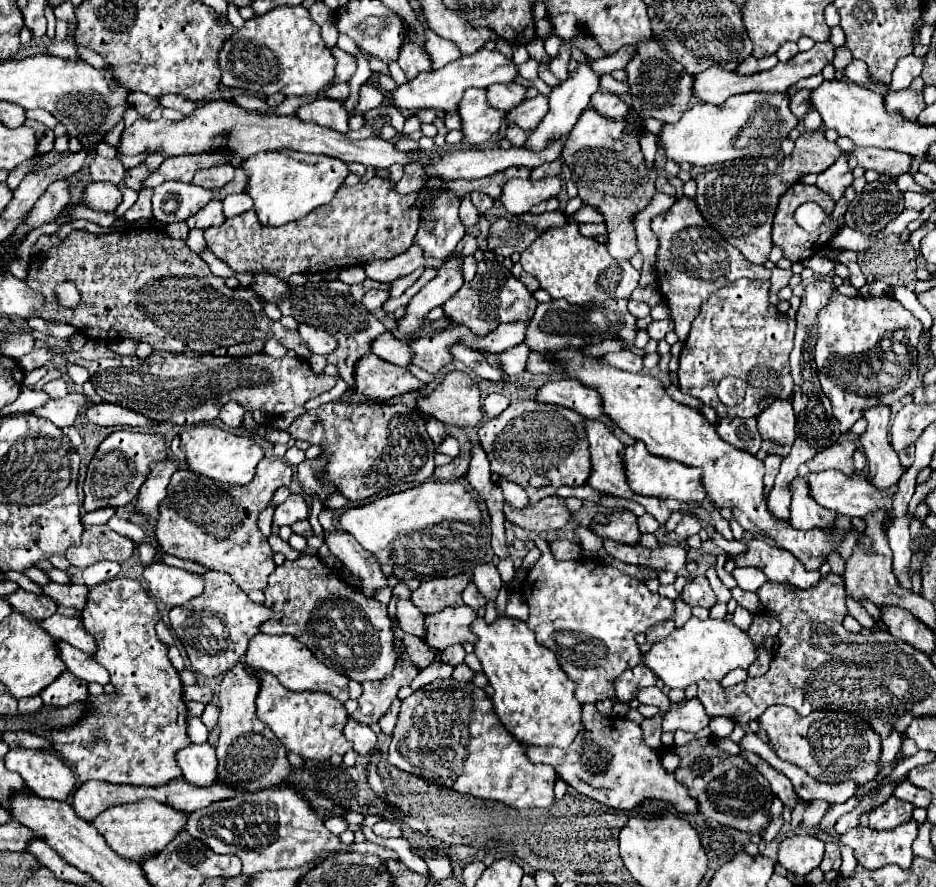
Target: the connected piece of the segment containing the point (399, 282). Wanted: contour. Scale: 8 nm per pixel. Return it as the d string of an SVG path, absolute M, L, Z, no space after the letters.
M421 267L410 275L398 278L390 284L389 296L392 298L400 297L416 280L422 275L425 268Z

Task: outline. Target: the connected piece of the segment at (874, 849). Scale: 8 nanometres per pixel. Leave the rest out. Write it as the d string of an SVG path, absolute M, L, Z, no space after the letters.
M909 820L895 830L871 830L871 828L851 828L841 836L841 842L851 846L857 862L867 870L877 870L885 864L897 864L909 870L913 864L911 844L917 838L919 824Z

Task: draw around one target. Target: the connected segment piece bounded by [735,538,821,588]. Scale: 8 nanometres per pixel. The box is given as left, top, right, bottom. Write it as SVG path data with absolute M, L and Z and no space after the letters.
M765 538L745 540L747 550L735 556L737 566L755 566L767 574L773 582L785 582L797 588L809 588L819 582L819 570L809 572L803 564L789 552Z

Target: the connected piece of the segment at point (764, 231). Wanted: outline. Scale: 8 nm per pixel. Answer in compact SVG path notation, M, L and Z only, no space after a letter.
M823 130L803 132L795 140L795 150L791 156L783 158L775 172L769 172L763 164L751 160L735 160L725 168L713 168L697 174L697 196L695 202L711 228L715 228L731 246L735 246L749 262L765 264L771 252L771 224L779 196L799 180L805 172L823 172L829 168L843 152L835 142L827 142Z

